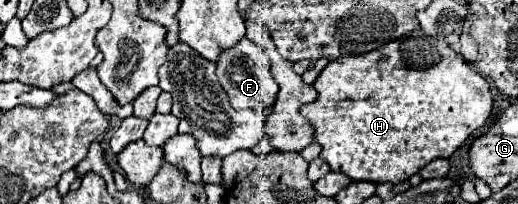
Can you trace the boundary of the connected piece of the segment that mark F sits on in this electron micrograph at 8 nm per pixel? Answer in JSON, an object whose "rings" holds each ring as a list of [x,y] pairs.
{"rings":[[[244,36],[236,48],[228,48],[222,56],[216,60],[216,76],[224,88],[224,92],[230,98],[232,108],[254,108],[258,112],[264,112],[268,106],[274,104],[278,94],[278,84],[270,72],[270,58],[254,44],[248,36]]]}

